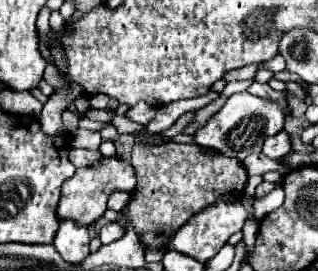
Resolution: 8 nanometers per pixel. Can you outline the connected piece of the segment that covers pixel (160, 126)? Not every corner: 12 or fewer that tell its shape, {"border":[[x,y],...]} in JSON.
{"border":[[208,92],[192,100],[158,106],[154,120],[146,124],[148,132],[164,132],[180,114],[206,106],[218,98],[218,92]]}

